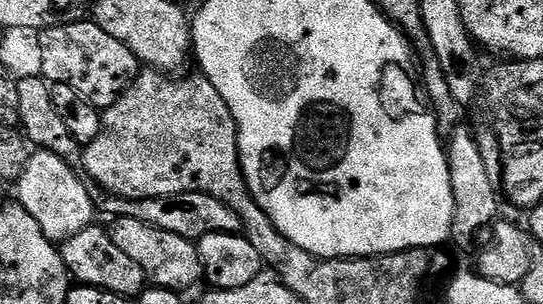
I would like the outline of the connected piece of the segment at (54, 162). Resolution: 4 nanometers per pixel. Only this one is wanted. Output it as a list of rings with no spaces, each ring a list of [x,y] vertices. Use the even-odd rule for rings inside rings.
[[[39,149],[32,152],[25,172],[17,181],[18,202],[41,224],[46,237],[56,243],[65,242],[79,231],[87,229],[95,219],[93,199],[82,179],[70,165],[72,164],[66,158]]]

